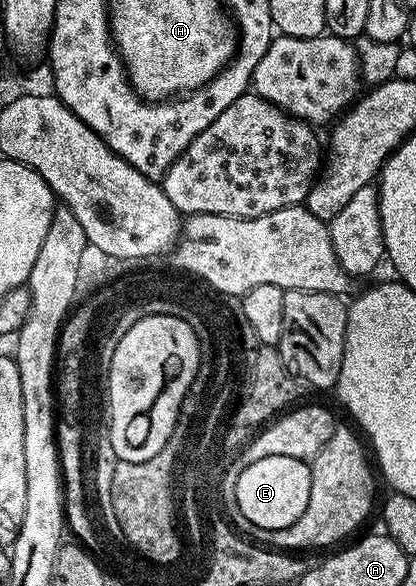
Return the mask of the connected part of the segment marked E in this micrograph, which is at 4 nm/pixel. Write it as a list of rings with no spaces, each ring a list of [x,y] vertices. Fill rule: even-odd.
[[[262,457],[246,469],[242,469],[237,483],[237,501],[243,516],[255,526],[270,531],[286,529],[302,517],[310,501],[310,477],[312,468],[303,459],[294,457]]]

